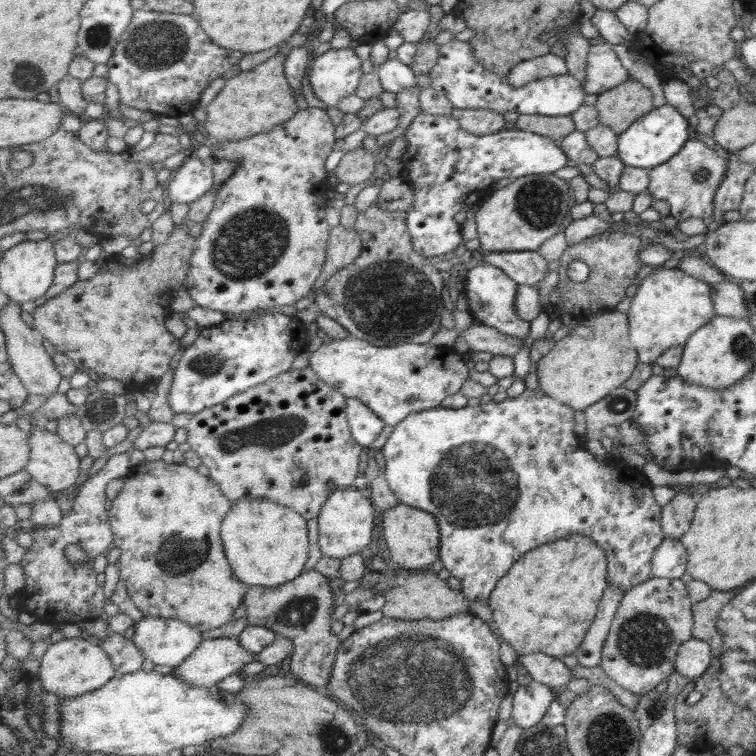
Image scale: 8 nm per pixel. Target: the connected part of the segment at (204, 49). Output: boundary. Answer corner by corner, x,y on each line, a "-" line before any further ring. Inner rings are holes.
143,8
137,10
134,22
116,46
108,64
108,76
118,87
124,104
180,117
193,113
200,106
199,100
210,83
238,66
244,56
244,51
216,44
195,15

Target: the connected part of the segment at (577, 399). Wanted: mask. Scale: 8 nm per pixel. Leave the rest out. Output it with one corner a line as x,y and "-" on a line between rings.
616,310
595,313
589,319
582,320
579,326
560,339
550,352
539,360
537,364
539,388
583,414
585,409
594,406
617,388
624,387
640,360
630,338
630,325
629,313

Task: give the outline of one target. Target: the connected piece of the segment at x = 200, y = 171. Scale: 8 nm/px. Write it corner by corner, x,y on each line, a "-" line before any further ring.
185,160
168,183
171,200
190,205
206,196
215,186
216,180
217,174
211,161

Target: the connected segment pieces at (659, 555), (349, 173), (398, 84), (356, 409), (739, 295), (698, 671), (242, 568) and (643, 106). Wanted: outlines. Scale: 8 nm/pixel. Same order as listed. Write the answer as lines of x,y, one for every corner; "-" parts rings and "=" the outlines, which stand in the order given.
665,537
654,552
651,568
658,578
680,579
687,572
687,562
688,553
679,539
=
365,148
355,150
345,156
335,174
341,182
349,185
368,182
376,174
376,170
378,170
376,168
377,158
377,155
374,155
372,150
=
399,58
390,59
377,69
385,91
401,93
419,85
420,78
409,64
=
349,398
350,425
357,442
364,447
370,446
388,426
382,417
374,412
363,400
=
730,280
711,285
711,297
716,315
731,316
742,320
751,319
742,289
=
692,638
682,643
677,652
676,670
689,680
706,672
712,660
710,645
703,640
=
273,500
235,501
225,518
222,536
235,574
249,586
281,587
304,574
310,560
308,519
294,507
=
630,78
621,87
602,94
595,107
599,110
602,125
612,127
618,134
624,134
637,119
652,110
650,89

